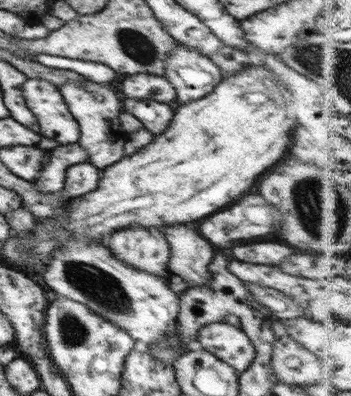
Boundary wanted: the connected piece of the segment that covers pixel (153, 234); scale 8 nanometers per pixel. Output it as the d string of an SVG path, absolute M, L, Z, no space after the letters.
M126 228L114 232L108 248L114 258L125 262L132 268L145 270L154 276L170 279L170 245L164 232L158 228Z

